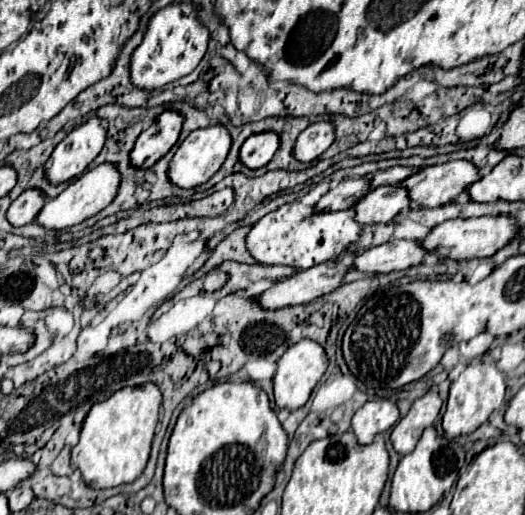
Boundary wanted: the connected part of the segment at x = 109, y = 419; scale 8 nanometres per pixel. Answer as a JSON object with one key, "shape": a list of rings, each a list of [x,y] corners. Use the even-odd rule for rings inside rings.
{"shape":[[[157,384],[127,386],[117,390],[105,402],[91,406],[83,428],[79,444],[71,450],[71,464],[75,464],[87,486],[91,488],[111,488],[125,482],[133,482],[145,470],[151,452],[151,438],[159,420],[161,390]]]}

